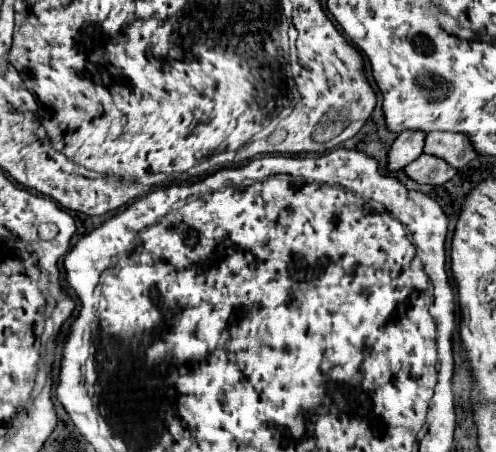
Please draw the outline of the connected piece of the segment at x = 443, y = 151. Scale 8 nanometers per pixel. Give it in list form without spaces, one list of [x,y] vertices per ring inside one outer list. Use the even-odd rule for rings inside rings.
[[[431,132],[425,140],[427,154],[443,158],[453,168],[463,168],[473,158],[477,158],[475,148],[471,148],[471,140],[461,132]]]

